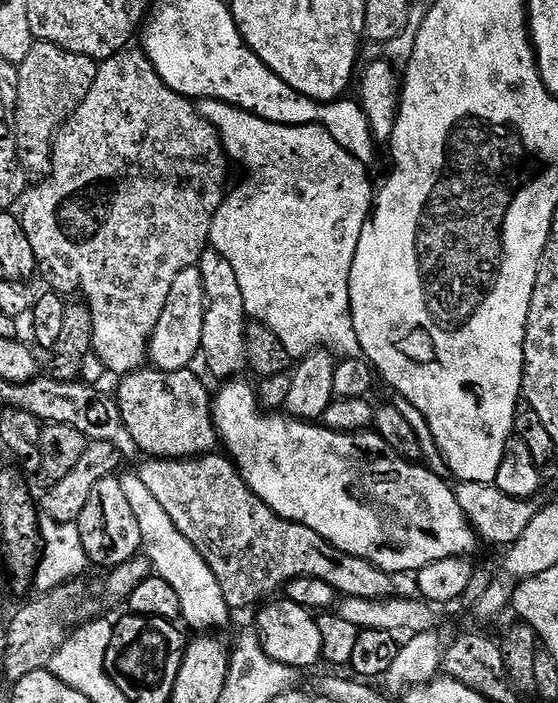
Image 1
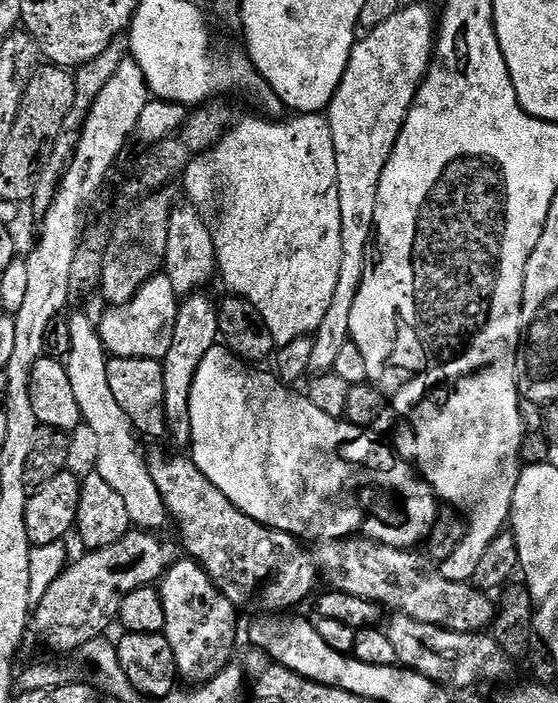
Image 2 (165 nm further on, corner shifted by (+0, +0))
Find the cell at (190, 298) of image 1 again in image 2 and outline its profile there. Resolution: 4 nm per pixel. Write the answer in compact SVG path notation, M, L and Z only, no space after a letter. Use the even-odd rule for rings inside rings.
M167 273L153 276L140 288L138 294L125 304L111 305L98 320L100 340L114 358L130 357L163 361L169 353L170 342L176 333L179 297Z

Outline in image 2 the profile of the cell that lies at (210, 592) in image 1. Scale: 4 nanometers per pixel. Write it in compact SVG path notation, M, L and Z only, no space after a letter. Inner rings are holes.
M72 316L69 326L70 350L66 367L70 374L70 386L74 386L74 398L78 398L83 423L86 428L88 424L96 439L95 475L106 478L107 484L122 497L122 503L137 529L160 530L164 523L169 523L168 508L162 502L162 494L158 494L158 486L154 486L154 478L150 478L145 453L140 453L138 433L110 391L110 378L106 378L110 356L100 340L97 325L88 316Z

